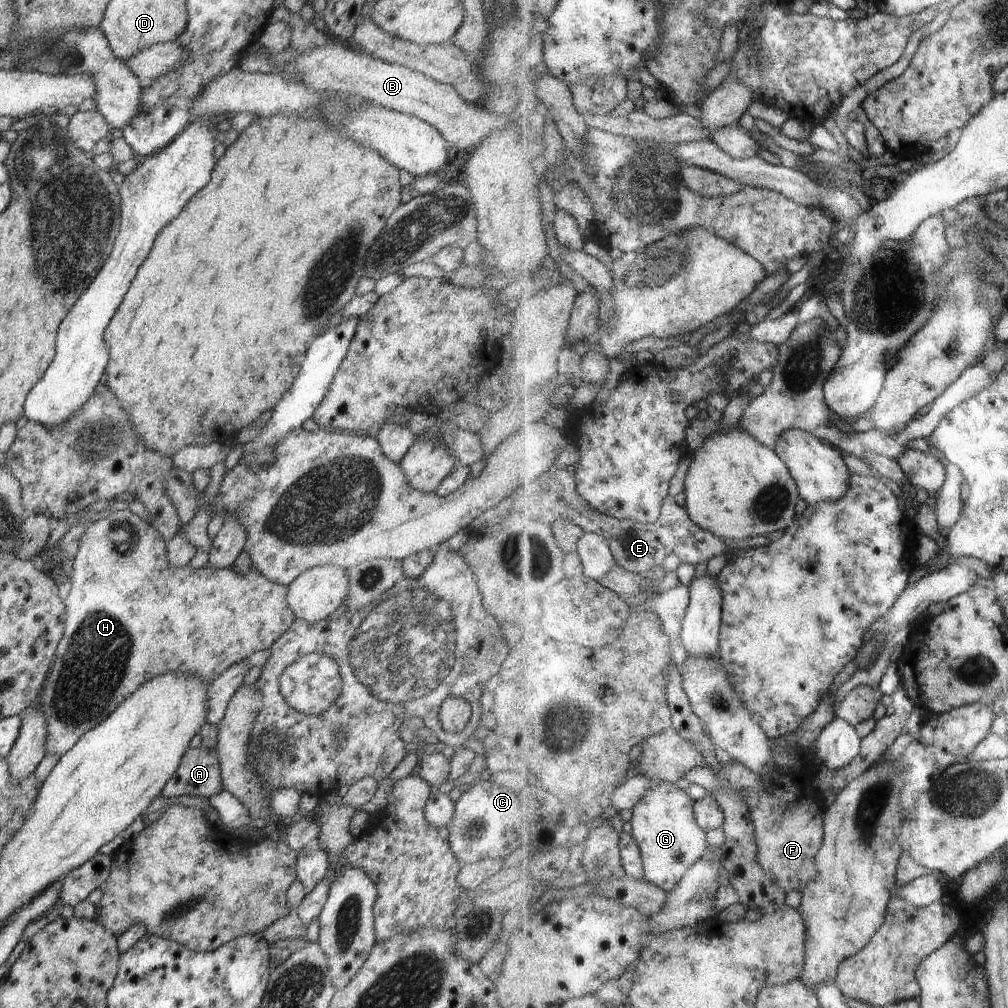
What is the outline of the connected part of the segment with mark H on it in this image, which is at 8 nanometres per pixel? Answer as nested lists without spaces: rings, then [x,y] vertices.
[[[130,509],[121,511],[112,511],[108,516],[98,519],[87,526],[86,531],[81,536],[76,556],[70,565],[70,593],[63,600],[66,608],[64,636],[56,647],[51,669],[47,672],[47,677],[41,690],[40,704],[38,710],[44,714],[47,722],[48,738],[46,738],[46,752],[52,756],[62,756],[66,754],[78,742],[78,739],[92,730],[94,726],[98,726],[102,720],[106,720],[132,692],[138,690],[138,686],[142,686],[144,682],[164,674],[164,672],[186,672],[192,676],[202,678],[206,684],[220,676],[224,670],[233,664],[238,664],[242,660],[246,660],[248,656],[252,656],[255,652],[269,650],[269,648],[286,632],[290,625],[294,622],[294,614],[290,610],[286,602],[288,587],[276,584],[272,580],[264,578],[254,566],[246,572],[246,574],[238,574],[230,568],[212,568],[206,566],[204,568],[195,569],[190,565],[182,568],[172,568],[168,562],[167,546],[158,530],[156,530],[148,520],[132,513]]]

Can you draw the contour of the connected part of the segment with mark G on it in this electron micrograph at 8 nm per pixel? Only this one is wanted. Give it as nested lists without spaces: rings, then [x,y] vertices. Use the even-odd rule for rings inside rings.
[[[664,781],[662,784],[656,784],[646,794],[646,798],[634,808],[632,833],[640,844],[646,878],[668,893],[684,880],[690,868],[709,854],[707,832],[698,824],[695,806],[696,801],[685,788],[676,788],[674,784]]]

